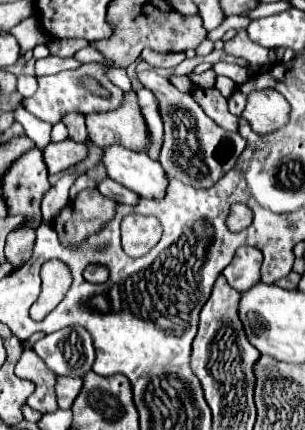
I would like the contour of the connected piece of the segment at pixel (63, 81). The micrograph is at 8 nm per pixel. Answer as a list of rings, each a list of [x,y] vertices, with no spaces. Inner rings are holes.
[[[84,64],[74,72],[60,72],[54,76],[40,76],[38,78],[38,90],[32,98],[24,100],[24,108],[34,114],[40,120],[46,120],[50,124],[56,124],[62,120],[62,114],[66,112],[80,112],[80,114],[90,114],[90,112],[102,112],[102,110],[114,110],[118,108],[118,104],[122,104],[122,90],[116,88],[106,76],[104,76],[104,68],[100,68],[98,64]],[[82,78],[94,78],[104,90],[110,92],[110,98],[106,100],[104,96],[96,96],[92,92],[88,92],[82,86]]]

